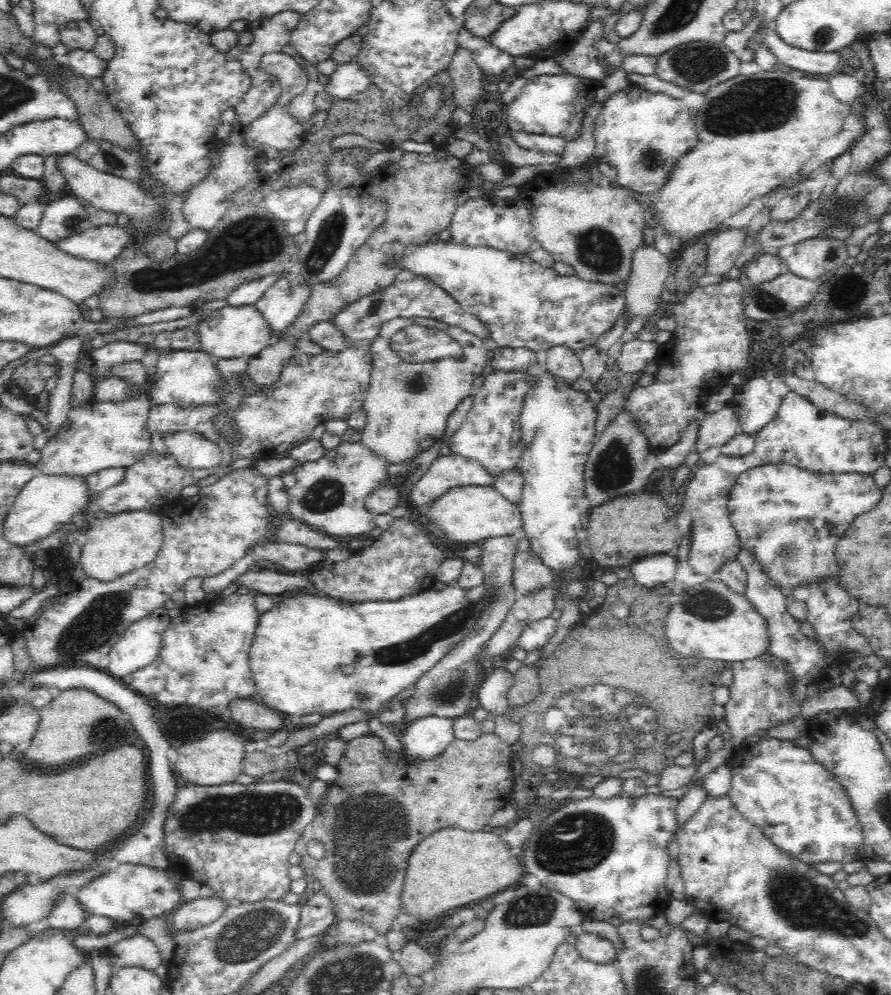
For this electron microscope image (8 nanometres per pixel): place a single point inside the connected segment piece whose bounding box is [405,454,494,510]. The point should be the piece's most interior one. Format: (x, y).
(448, 471)

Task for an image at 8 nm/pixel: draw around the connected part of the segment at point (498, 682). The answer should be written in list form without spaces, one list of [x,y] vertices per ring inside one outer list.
[[[502,656],[502,659],[497,660],[496,670],[482,682],[482,686],[476,693],[482,708],[488,712],[490,718],[506,717],[511,708],[508,695],[513,686],[512,673],[504,669],[504,658]]]

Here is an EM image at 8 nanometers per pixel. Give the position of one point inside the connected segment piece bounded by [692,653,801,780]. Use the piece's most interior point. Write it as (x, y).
(759, 699)

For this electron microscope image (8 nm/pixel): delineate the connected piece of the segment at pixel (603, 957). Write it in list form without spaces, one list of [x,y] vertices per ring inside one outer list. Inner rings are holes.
[[[581,931],[573,944],[580,957],[589,962],[608,964],[614,963],[617,958],[616,946],[596,933]]]

